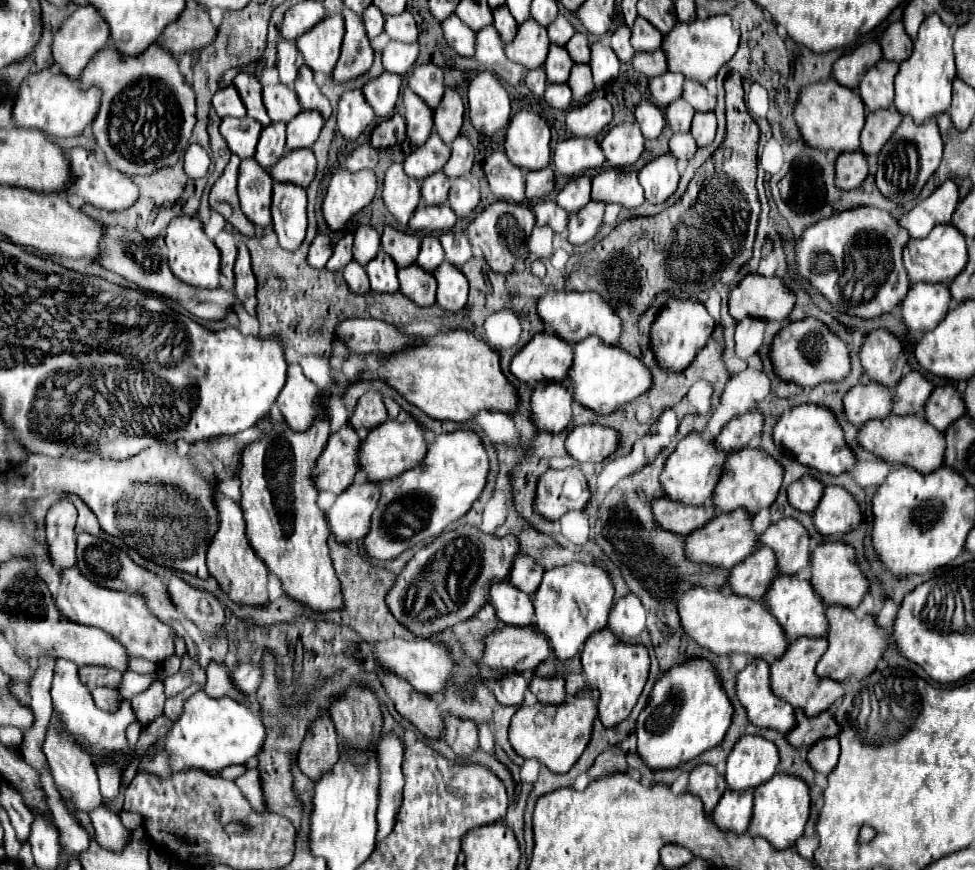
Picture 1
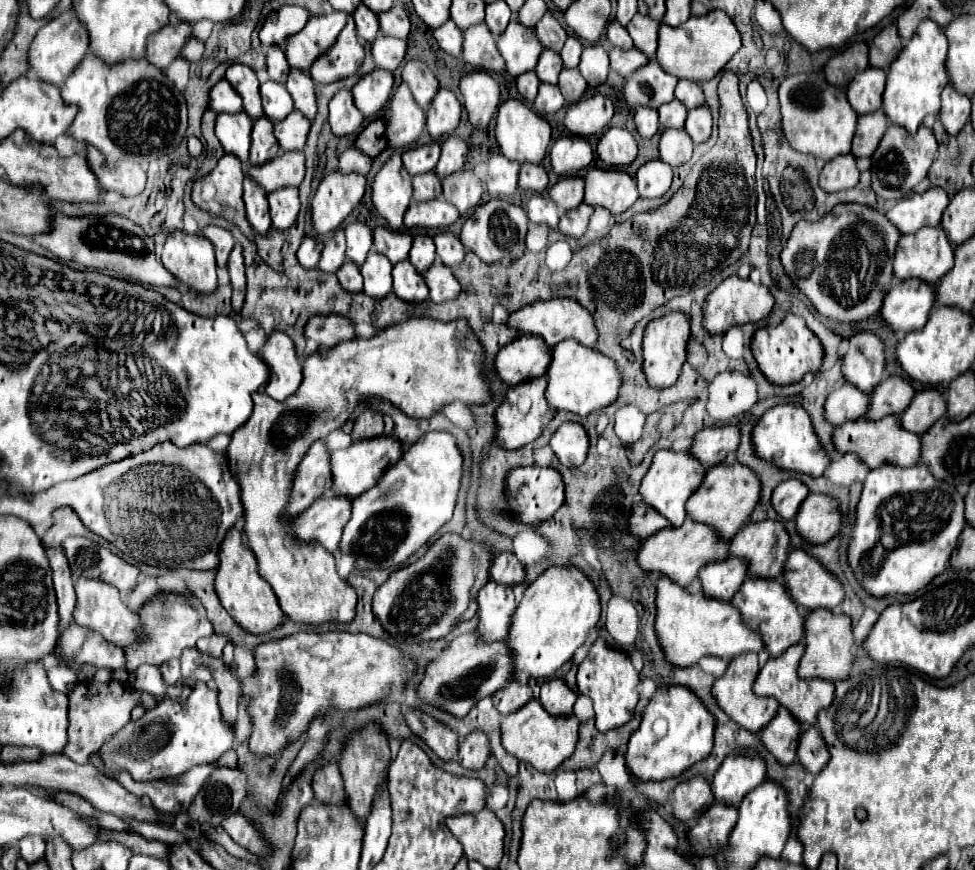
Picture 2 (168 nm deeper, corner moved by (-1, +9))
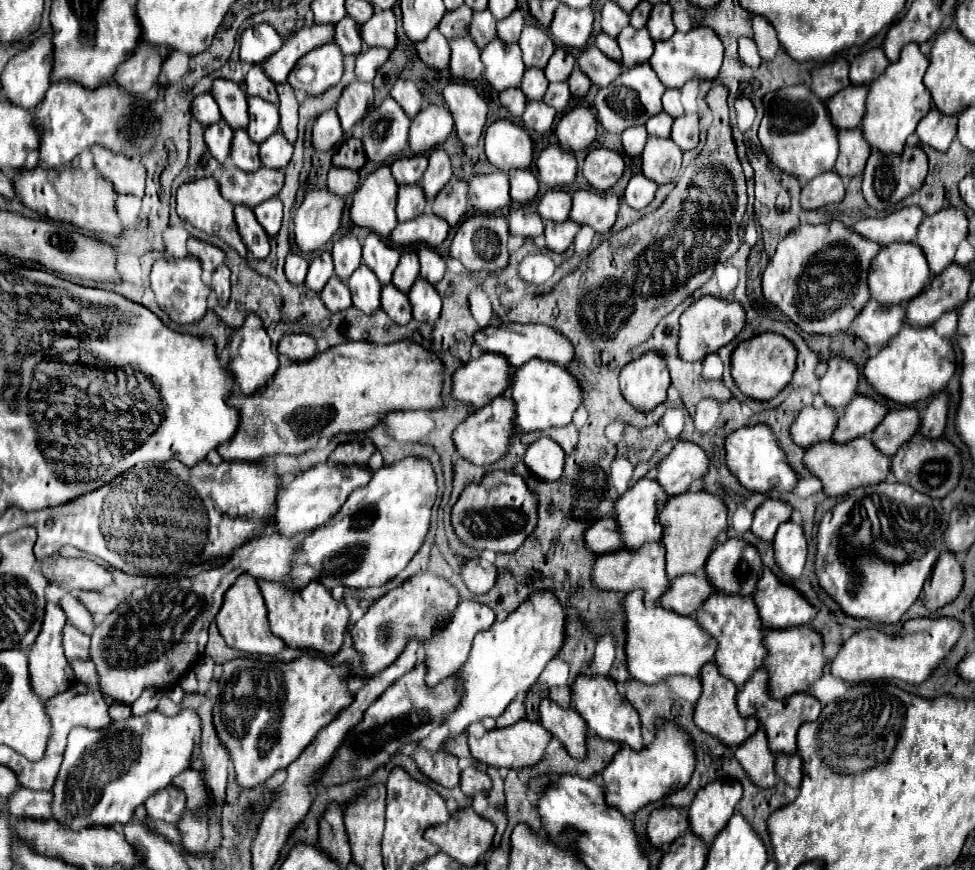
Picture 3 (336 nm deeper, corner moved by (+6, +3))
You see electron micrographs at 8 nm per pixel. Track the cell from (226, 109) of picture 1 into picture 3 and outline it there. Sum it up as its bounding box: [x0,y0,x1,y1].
[192,93,222,127]

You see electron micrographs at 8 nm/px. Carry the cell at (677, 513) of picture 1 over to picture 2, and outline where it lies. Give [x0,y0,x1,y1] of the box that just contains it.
[629,501,669,539]

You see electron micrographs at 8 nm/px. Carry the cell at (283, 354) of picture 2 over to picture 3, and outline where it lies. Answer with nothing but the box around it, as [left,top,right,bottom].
[228,315,278,395]

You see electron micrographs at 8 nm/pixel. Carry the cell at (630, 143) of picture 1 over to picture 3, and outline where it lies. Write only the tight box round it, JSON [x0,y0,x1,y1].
[584,147,624,191]

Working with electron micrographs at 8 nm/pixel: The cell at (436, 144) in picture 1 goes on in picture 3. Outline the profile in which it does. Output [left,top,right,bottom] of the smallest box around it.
[392,155,428,185]

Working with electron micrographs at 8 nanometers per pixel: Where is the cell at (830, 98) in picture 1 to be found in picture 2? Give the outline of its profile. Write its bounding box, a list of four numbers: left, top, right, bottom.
[779,73,857,161]

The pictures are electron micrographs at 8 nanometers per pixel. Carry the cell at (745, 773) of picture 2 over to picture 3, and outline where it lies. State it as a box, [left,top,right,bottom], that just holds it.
[688,781,742,843]

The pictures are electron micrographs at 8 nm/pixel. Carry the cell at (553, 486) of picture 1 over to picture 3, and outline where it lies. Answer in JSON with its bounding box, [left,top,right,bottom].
[452,471,538,553]

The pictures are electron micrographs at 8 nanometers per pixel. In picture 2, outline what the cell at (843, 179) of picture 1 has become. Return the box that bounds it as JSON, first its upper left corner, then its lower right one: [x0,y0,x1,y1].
[819,153,859,193]

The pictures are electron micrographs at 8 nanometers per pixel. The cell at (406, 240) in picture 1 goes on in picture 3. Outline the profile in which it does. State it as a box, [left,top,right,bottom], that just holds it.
[362,233,400,285]

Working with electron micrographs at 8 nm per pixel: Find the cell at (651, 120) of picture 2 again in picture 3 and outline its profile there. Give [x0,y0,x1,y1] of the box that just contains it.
[622,125,648,157]

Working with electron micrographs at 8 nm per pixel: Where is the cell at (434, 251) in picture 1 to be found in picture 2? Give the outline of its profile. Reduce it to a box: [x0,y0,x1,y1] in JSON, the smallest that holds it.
[409,235,435,273]

